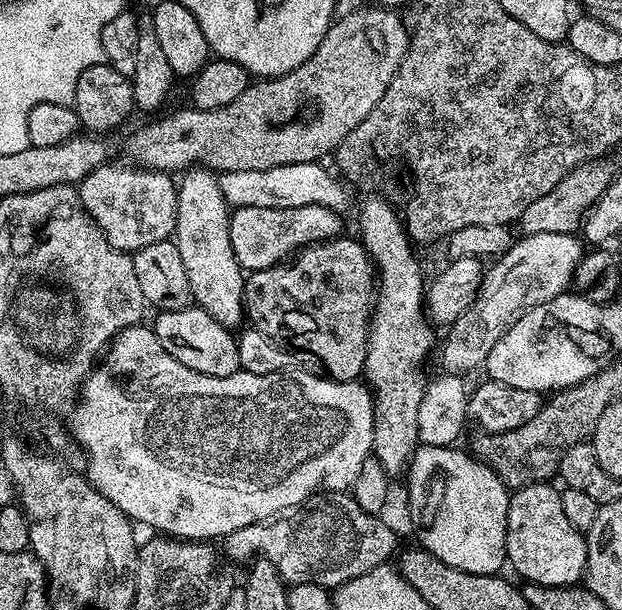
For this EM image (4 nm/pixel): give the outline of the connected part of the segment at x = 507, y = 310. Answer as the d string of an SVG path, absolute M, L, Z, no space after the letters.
M537 232L516 237L509 249L490 263L492 266L483 275L475 303L446 331L442 369L460 376L466 375L466 370L475 370L478 366L480 369L493 344L497 344L521 316L540 302L568 293L575 270L585 255L582 245L584 243L575 234L561 232Z

